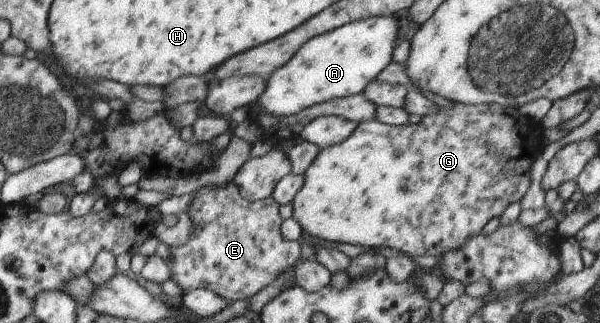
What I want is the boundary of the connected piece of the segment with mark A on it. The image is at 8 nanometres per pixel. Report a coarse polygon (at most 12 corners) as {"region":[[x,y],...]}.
{"region":[[398,16],[312,37],[258,106],[292,116],[361,94],[393,62]]}

